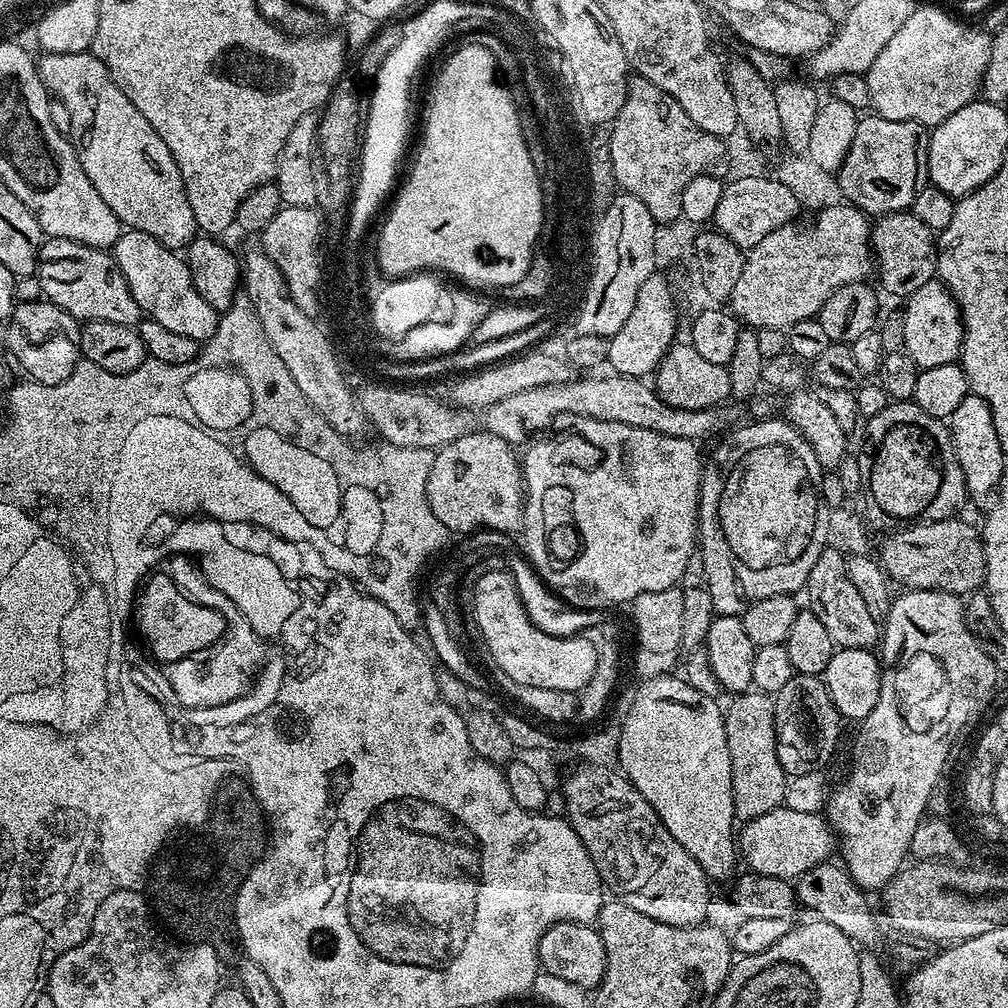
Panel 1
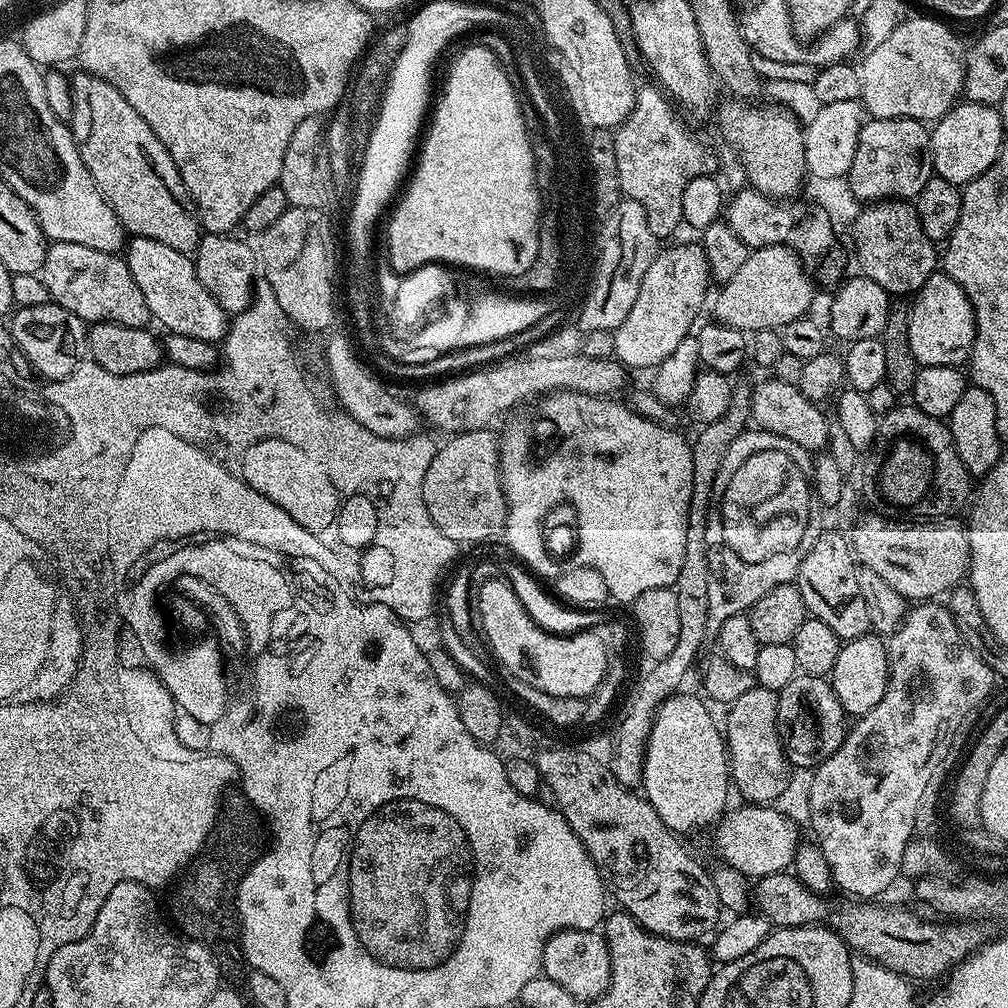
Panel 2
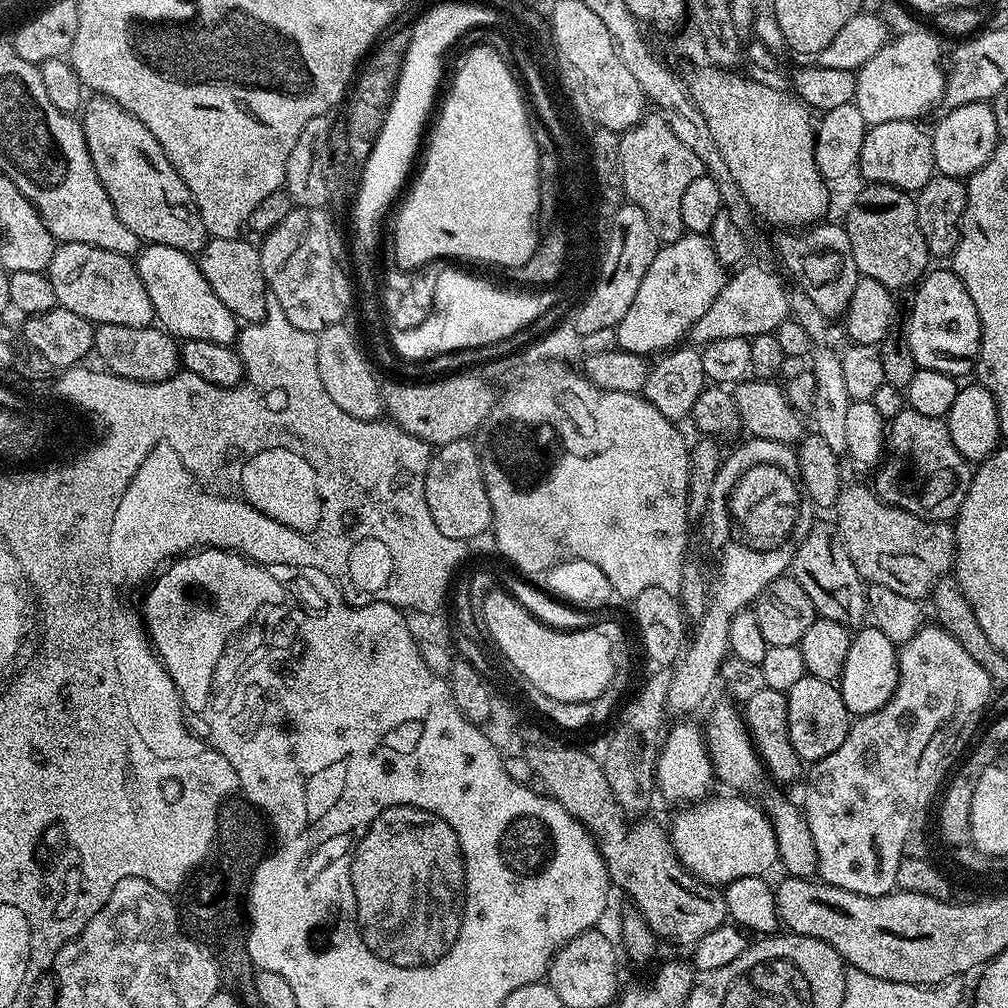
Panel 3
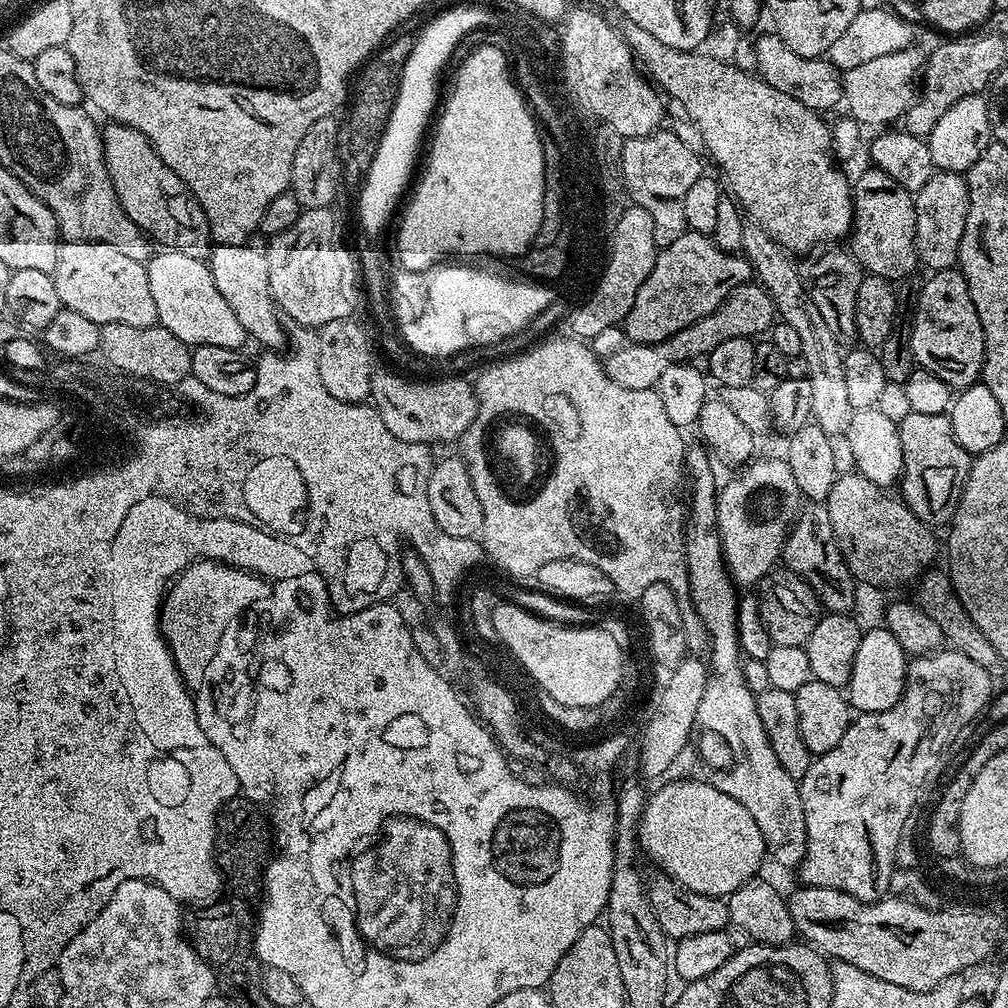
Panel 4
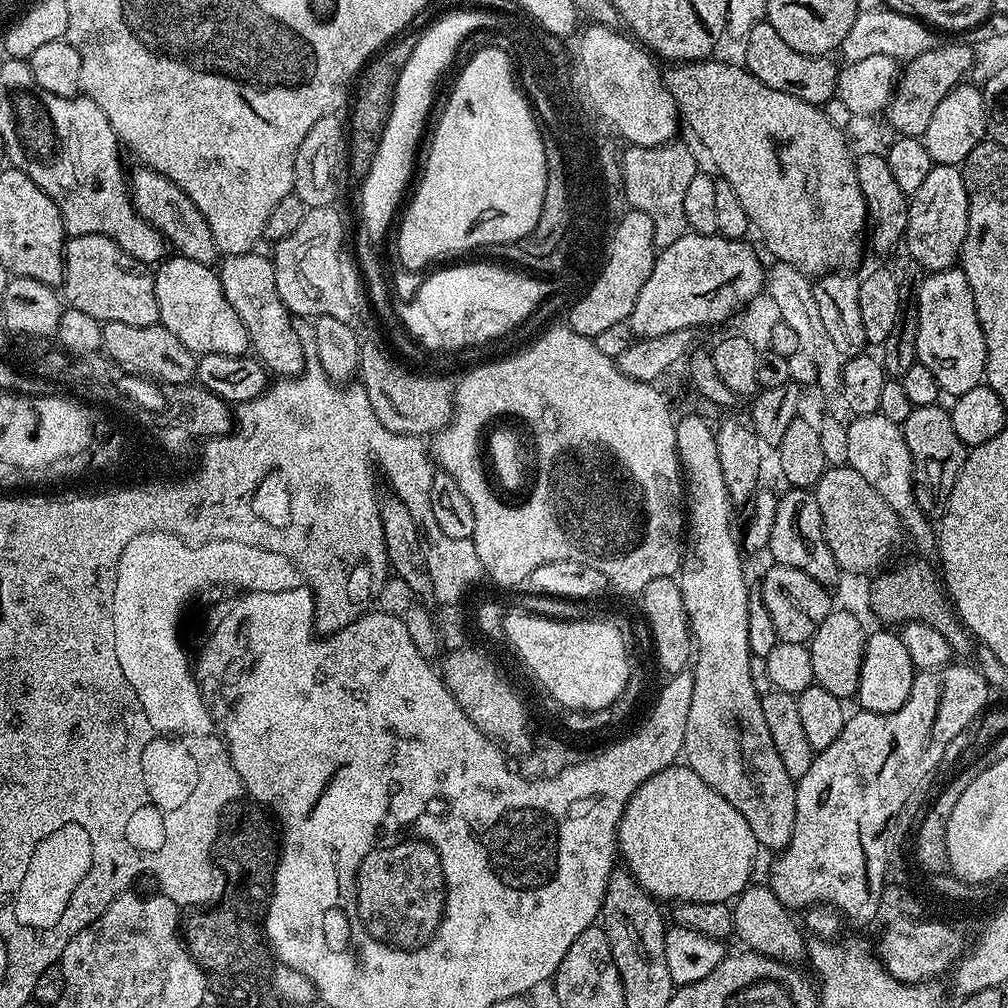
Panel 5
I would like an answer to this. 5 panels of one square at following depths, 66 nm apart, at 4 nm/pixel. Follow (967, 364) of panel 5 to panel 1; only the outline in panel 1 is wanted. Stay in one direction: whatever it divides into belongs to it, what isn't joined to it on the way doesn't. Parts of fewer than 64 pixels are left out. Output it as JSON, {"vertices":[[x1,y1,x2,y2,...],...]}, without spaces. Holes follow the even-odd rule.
{"vertices":[[933,278,926,286,918,286,914,294,907,297,908,304,902,309,904,317,904,349,916,364,917,369,930,366,946,366,959,361,960,347,964,345,964,319,950,290]]}

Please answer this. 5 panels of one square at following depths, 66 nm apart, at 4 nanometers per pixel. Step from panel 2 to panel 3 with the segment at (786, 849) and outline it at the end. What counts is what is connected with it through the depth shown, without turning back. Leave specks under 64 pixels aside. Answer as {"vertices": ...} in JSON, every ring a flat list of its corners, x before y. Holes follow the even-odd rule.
{"vertices":[[724,794,728,796,709,795,707,798,684,806,672,820,670,839,672,848,676,851,681,865,687,872,691,872,698,880,713,886,726,886,738,878,751,876,764,876,772,867,777,867,778,853,776,850,776,835,772,829,772,821,768,819,767,811,756,804,751,804,751,799,740,794]]}

